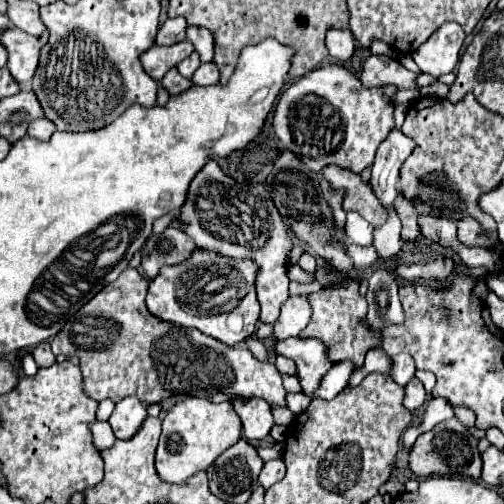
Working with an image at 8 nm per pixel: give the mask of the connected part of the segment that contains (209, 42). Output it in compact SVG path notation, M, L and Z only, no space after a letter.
M188 26L188 40L194 44L202 62L212 62L214 58L214 34L208 28Z

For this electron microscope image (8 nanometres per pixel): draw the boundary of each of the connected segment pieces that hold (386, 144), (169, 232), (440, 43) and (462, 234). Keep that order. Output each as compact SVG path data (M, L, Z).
M392 130L388 138L380 144L374 158L370 182L384 206L392 206L394 198L398 196L396 184L400 180L400 168L404 160L412 154L414 146L416 144L412 142L412 138L408 138L400 130Z
M168 226L162 234L152 234L142 250L142 268L150 278L156 278L166 264L180 264L188 260L196 250L196 244L186 238L176 226Z
M446 22L446 26L440 26L414 54L414 62L418 64L420 72L442 76L456 68L460 62L460 50L464 44L464 30L454 24Z
M462 218L458 222L458 240L462 240L464 246L484 246L484 248L490 248L498 242L498 236L492 234L492 236L486 236L482 234L482 228L480 224L474 220L474 218Z

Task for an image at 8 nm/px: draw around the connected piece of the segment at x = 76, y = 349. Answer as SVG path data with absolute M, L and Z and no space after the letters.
M126 268L116 282L110 286L104 286L66 326L56 334L52 340L52 352L58 356L78 356L80 368L86 384L86 392L92 394L94 400L112 398L114 402L120 402L126 396L136 396L146 404L162 402L174 394L186 394L186 396L204 396L212 398L214 394L240 394L240 396L260 396L268 400L274 408L288 408L286 404L286 388L282 386L280 372L272 362L260 362L246 346L228 346L220 340L202 334L200 330L192 330L184 334L184 340L174 340L170 334L178 328L174 324L164 322L148 312L146 308L146 292L148 292L148 280L136 270Z

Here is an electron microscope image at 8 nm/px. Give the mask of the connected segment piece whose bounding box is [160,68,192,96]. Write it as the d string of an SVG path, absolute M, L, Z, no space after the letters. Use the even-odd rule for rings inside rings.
M172 68L172 70L162 78L162 82L160 82L160 84L162 84L170 94L178 96L178 94L186 92L186 90L192 86L192 80L188 80L188 78L180 76L180 72L178 72L176 68Z

